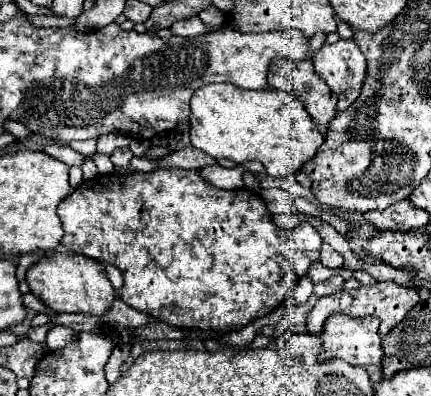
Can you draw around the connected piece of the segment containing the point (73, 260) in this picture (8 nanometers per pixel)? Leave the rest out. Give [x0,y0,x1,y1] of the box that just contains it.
[26,254,116,316]

